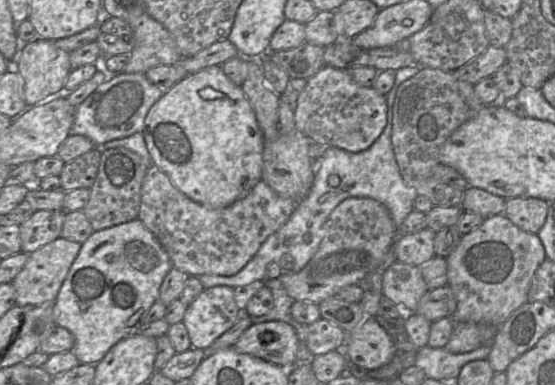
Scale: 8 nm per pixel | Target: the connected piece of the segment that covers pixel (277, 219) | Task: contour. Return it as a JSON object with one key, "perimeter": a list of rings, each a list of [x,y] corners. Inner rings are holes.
{"perimeter":[[[151,164],[141,188],[138,219],[158,239],[167,252],[173,267],[189,276],[203,274],[232,276],[243,269],[261,244],[285,224],[300,202],[279,195],[262,179],[244,198],[233,204],[224,208],[207,207],[179,191],[165,172],[155,164]]]}

